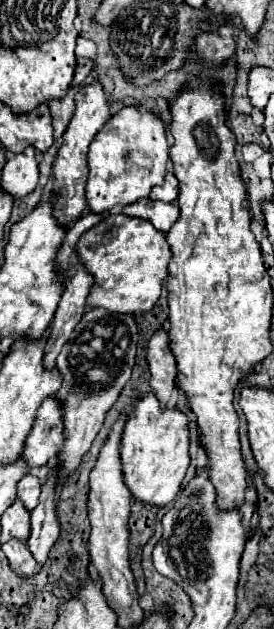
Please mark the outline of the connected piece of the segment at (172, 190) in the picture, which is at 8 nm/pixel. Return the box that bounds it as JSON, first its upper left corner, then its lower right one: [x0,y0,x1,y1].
[148,173,178,203]

